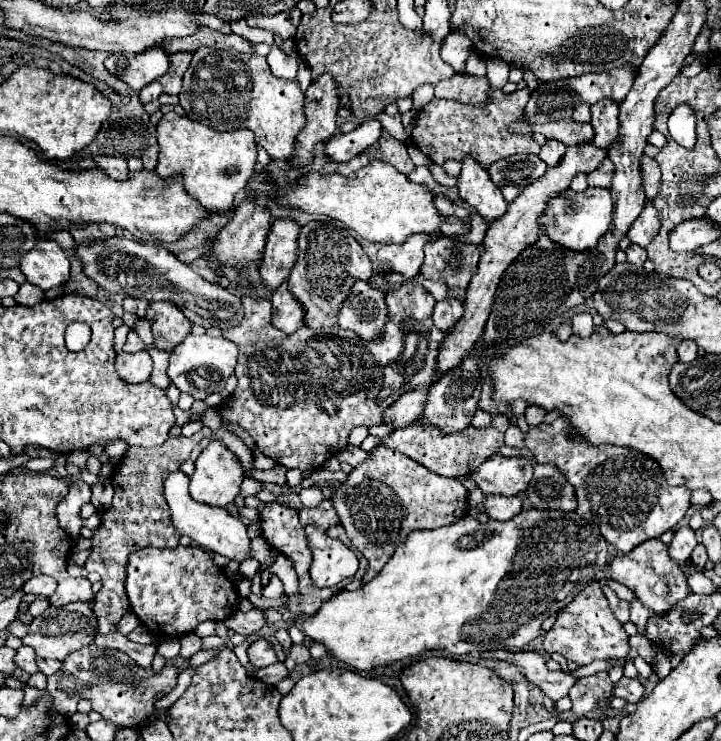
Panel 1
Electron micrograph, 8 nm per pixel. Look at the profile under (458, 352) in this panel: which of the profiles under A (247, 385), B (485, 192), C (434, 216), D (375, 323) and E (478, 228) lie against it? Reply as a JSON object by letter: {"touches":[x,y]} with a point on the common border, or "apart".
{"A":{"touches":[438,355]},"B":{"touches":[500,215]},"C":"apart","D":"apart","E":{"touches":[484,234]}}

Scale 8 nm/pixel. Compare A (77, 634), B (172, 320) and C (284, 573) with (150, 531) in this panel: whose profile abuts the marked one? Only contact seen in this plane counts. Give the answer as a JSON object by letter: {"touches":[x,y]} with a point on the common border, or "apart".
{"A":{"touches":[95,615]},"B":"apart","C":"apart"}

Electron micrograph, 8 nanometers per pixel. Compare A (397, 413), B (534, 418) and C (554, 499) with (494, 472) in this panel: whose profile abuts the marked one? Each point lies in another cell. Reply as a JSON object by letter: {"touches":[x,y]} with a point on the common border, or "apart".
{"A":"apart","B":"apart","C":{"touches":[530,479]}}

